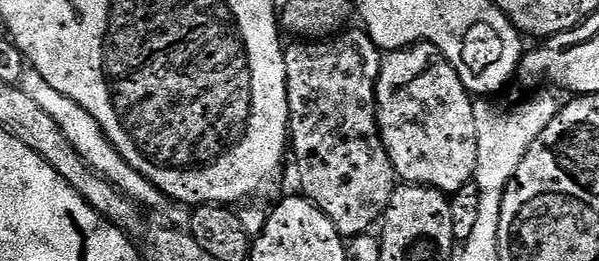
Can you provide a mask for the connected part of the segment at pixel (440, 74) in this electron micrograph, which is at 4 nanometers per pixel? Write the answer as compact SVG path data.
M419 43L417 45L410 45L406 49L396 49L387 52L383 56L380 75L378 76L378 86L376 86L378 128L382 131L382 142L388 151L388 159L392 159L392 167L395 174L403 182L412 185L427 185L429 189L439 189L442 193L452 195L456 191L460 191L460 187L464 187L467 183L473 181L476 163L478 162L478 124L476 123L476 115L474 114L474 102L475 98L467 93L460 75L456 75L456 71L452 68L450 62L446 60L446 56L435 45Z

